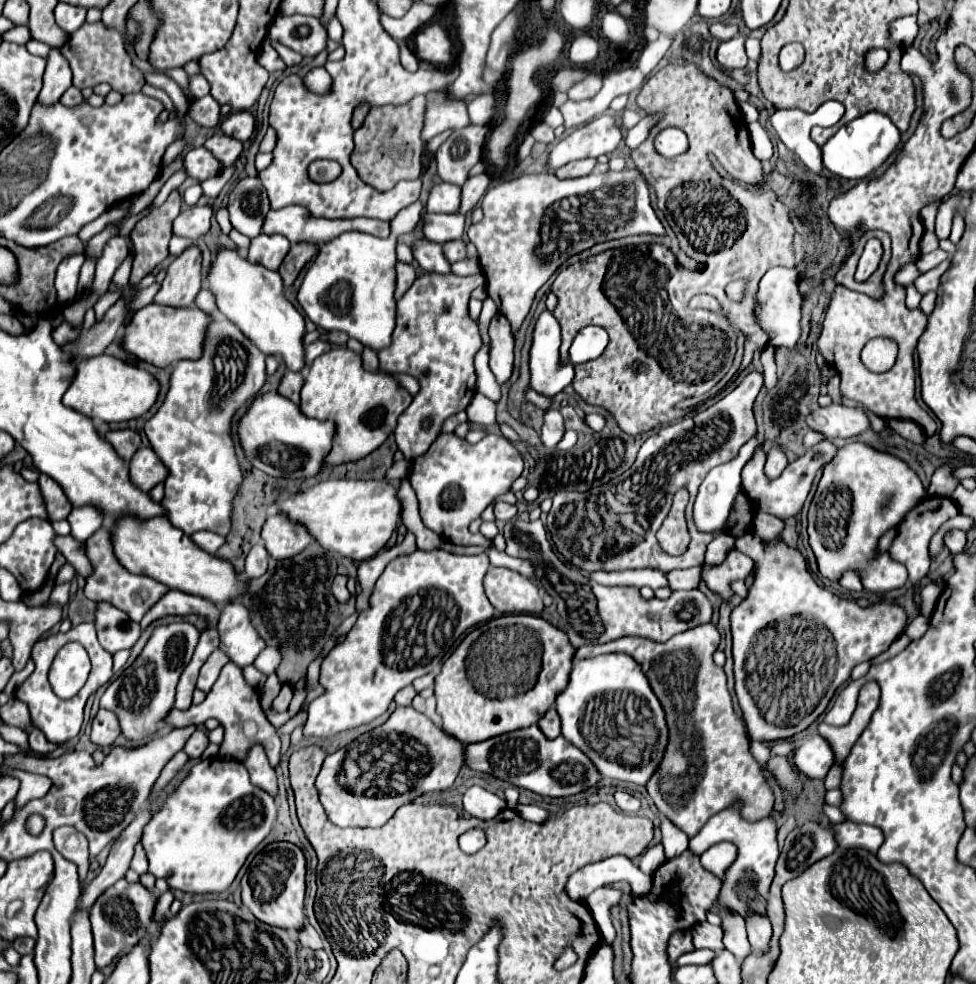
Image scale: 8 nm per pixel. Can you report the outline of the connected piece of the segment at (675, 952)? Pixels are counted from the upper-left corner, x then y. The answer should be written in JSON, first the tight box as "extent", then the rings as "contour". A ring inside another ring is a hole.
{"extent":[668,931,694,963],"contour":[[[678,931],[668,941],[668,957],[670,957],[670,963],[674,963],[682,953],[688,953],[692,949],[694,949],[694,945],[692,945],[690,931]]]}

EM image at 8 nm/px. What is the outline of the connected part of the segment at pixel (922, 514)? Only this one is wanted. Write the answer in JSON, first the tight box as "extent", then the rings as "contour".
{"extent":[888,497,956,585],"contour":[[[924,497],[910,513],[904,515],[904,519],[896,525],[896,535],[892,539],[892,545],[888,549],[890,557],[898,563],[902,563],[908,569],[909,581],[916,585],[918,579],[926,577],[928,569],[930,569],[930,557],[928,557],[928,543],[930,537],[940,529],[942,523],[946,523],[948,519],[956,517],[956,505],[952,503],[952,499],[948,497]]]}

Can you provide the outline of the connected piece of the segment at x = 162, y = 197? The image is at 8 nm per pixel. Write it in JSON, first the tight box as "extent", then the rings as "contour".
{"extent":[154,167,188,207],"contour":[[[182,167],[182,169],[178,169],[166,183],[164,183],[164,187],[162,187],[162,191],[158,193],[158,197],[154,199],[154,207],[160,207],[160,203],[164,203],[166,199],[168,199],[168,195],[170,195],[170,191],[174,191],[174,189],[178,189],[184,181],[186,181],[186,177],[188,177],[188,173],[186,173],[186,169]]]}

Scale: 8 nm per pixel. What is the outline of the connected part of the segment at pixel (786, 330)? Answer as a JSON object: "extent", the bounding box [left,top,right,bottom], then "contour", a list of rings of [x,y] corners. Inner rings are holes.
{"extent":[754,261,808,347],"contour":[[[802,261],[796,265],[798,271],[792,267],[772,267],[766,271],[766,275],[760,279],[760,289],[756,293],[756,307],[754,315],[758,325],[766,331],[768,343],[772,345],[784,345],[784,347],[794,347],[802,329],[800,329],[800,303],[802,303],[802,293],[798,289],[798,273],[802,273],[808,265]]]}

